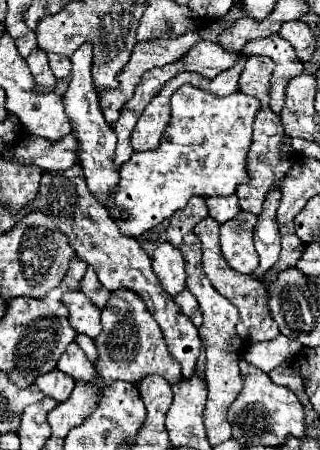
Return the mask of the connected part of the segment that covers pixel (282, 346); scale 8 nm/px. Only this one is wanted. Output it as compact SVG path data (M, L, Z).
M277 336L269 342L253 344L245 352L245 360L261 368L263 372L271 372L275 366L279 366L283 360L297 356L303 350L303 346L297 340Z

